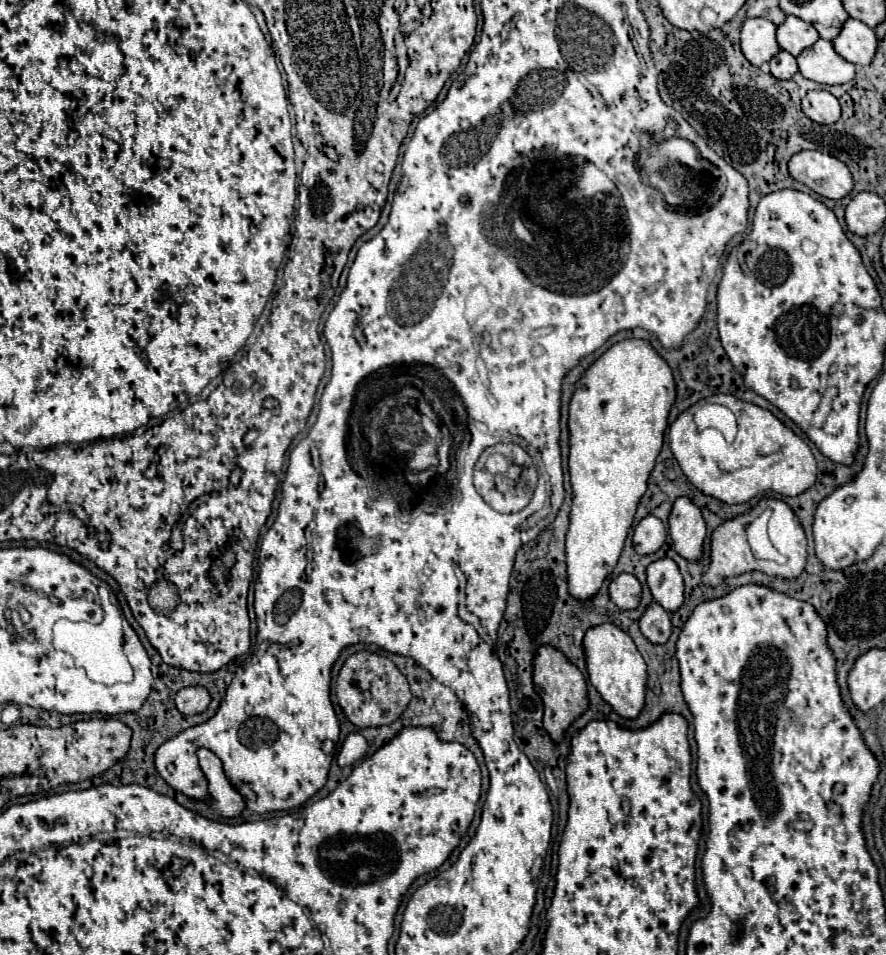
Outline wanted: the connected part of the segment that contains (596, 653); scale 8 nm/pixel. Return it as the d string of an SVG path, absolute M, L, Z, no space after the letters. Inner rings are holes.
M616 624L592 626L584 634L584 654L586 668L592 686L602 694L602 698L624 718L636 718L644 706L644 688L646 688L646 662L638 652L632 638L618 628Z

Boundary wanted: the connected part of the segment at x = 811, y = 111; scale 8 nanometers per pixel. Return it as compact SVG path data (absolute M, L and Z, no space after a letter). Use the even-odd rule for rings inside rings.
M812 90L802 98L804 114L818 124L834 124L840 118L838 100L826 90Z

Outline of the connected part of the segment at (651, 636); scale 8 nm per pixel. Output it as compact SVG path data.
M652 602L646 606L642 618L640 618L640 632L650 640L650 642L666 642L668 636L672 634L672 626L670 626L670 616L668 612L658 604Z

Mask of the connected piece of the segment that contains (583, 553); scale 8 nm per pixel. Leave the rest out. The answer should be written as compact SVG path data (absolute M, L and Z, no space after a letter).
M626 338L626 340L620 340L618 344L610 346L582 376L580 376L580 386L576 388L576 392L572 394L572 400L570 400L570 410L568 410L568 430L570 430L570 454L568 454L568 470L570 470L570 484L572 484L572 492L574 492L574 498L572 498L572 506L570 506L570 526L568 526L568 532L566 532L566 564L568 564L568 584L570 584L570 590L572 590L572 596L574 598L590 598L598 592L598 588L602 586L602 582L606 580L606 576L614 570L616 562L618 562L618 556L622 552L622 546L624 546L624 540L628 536L628 530L632 526L632 520L634 520L634 514L636 514L636 506L640 502L640 498L644 496L644 490L646 490L646 484L648 484L648 478L654 470L654 464L656 464L656 456L660 454L660 448L662 448L662 442L664 442L664 430L668 426L668 412L672 408L676 400L676 382L674 382L674 374L672 374L672 368L668 366L668 362L654 350L654 346L648 342L648 340L642 340L642 338Z

